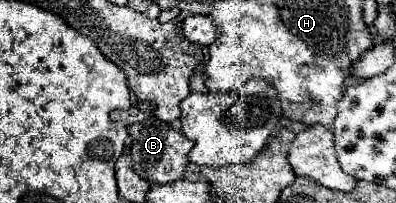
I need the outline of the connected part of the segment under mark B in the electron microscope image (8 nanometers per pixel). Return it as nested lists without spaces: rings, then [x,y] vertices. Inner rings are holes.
[[[154,117],[142,123],[130,125],[128,133],[130,135],[126,141],[126,149],[132,157],[132,169],[136,171],[136,175],[140,175],[148,183],[158,183],[158,185],[166,185],[182,179],[184,169],[190,165],[186,155],[194,147],[194,143],[186,135],[182,135],[180,131],[174,131],[168,123],[162,123],[160,119],[154,119]]]

